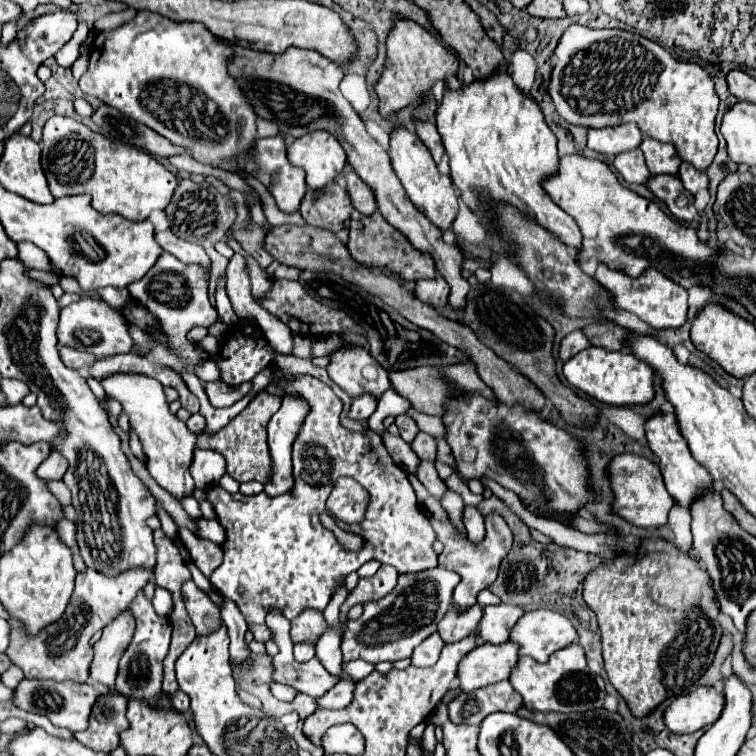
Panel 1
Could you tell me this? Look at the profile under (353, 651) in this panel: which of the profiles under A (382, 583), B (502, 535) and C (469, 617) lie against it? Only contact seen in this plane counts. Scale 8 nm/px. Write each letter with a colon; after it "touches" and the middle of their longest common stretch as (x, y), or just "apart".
A: touches (386, 594)
B: touches (456, 584)
C: touches (441, 619)

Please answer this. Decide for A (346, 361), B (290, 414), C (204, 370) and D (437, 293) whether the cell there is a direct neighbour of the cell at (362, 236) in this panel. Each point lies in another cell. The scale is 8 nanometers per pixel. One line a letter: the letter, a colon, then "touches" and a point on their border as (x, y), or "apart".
A: apart
B: apart
C: apart
D: touches (425, 278)

